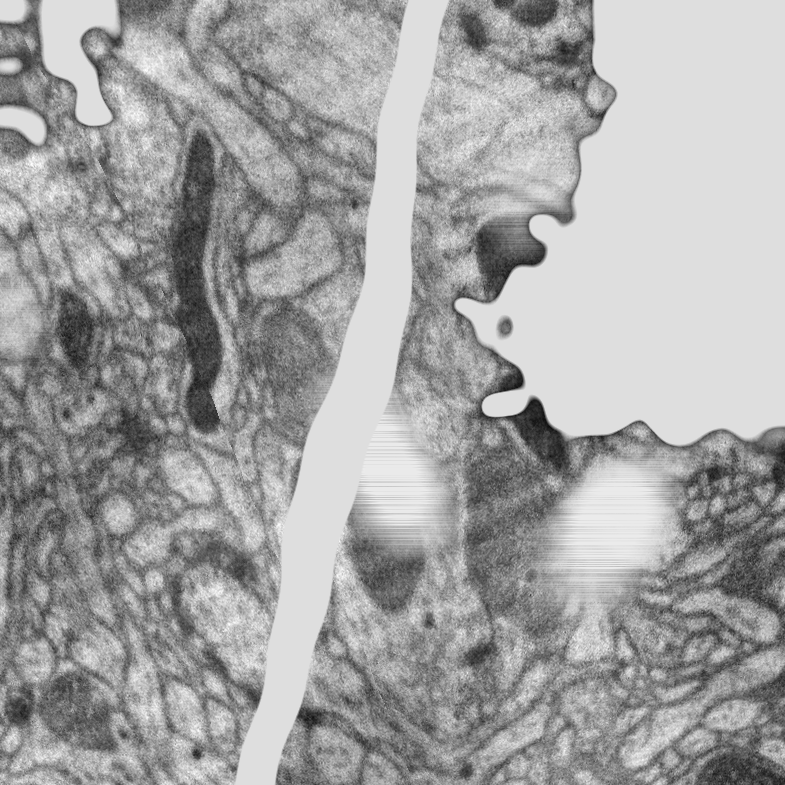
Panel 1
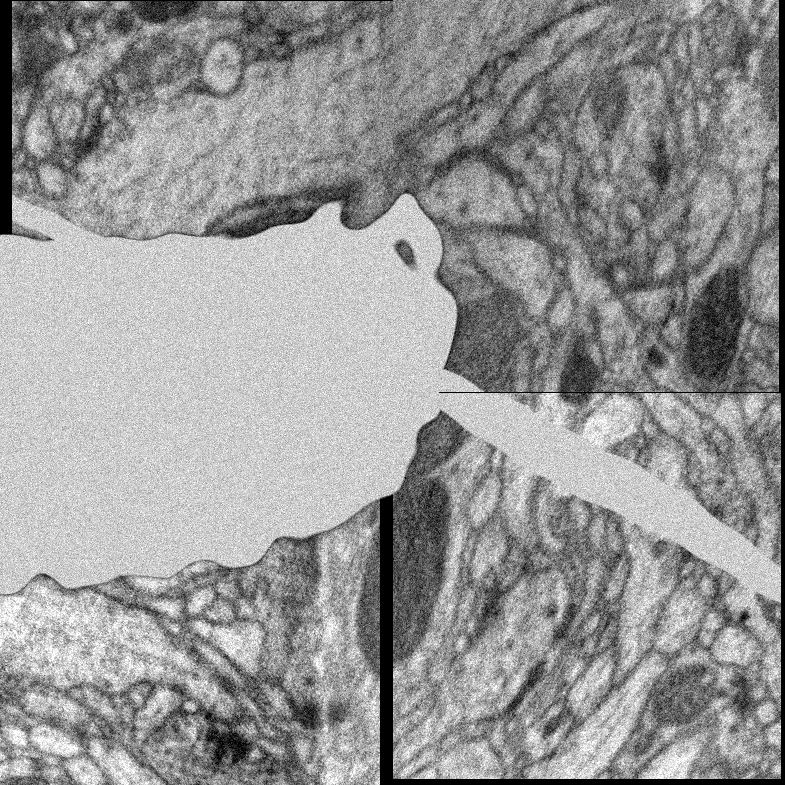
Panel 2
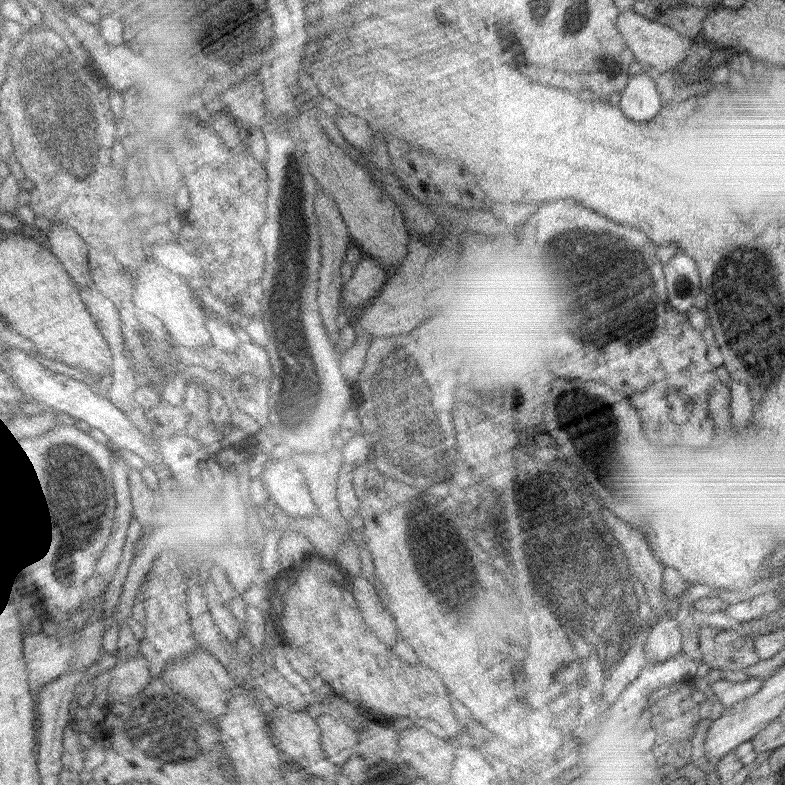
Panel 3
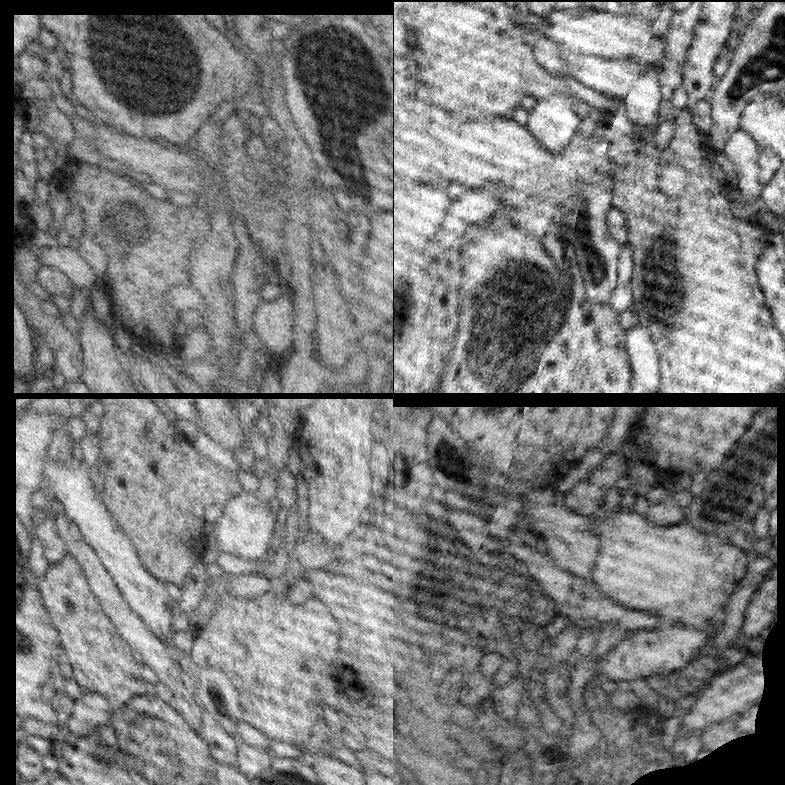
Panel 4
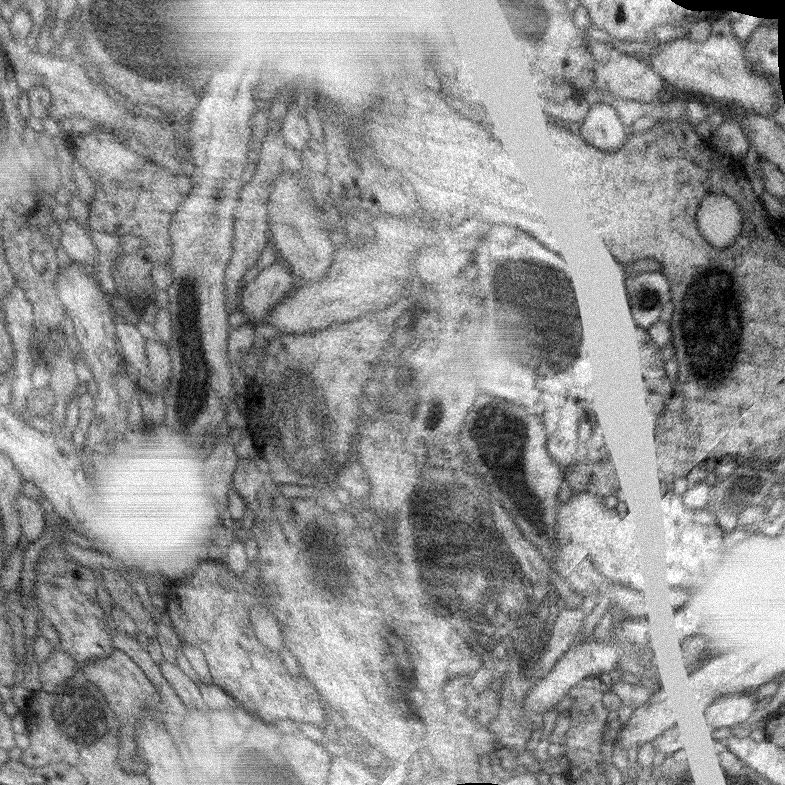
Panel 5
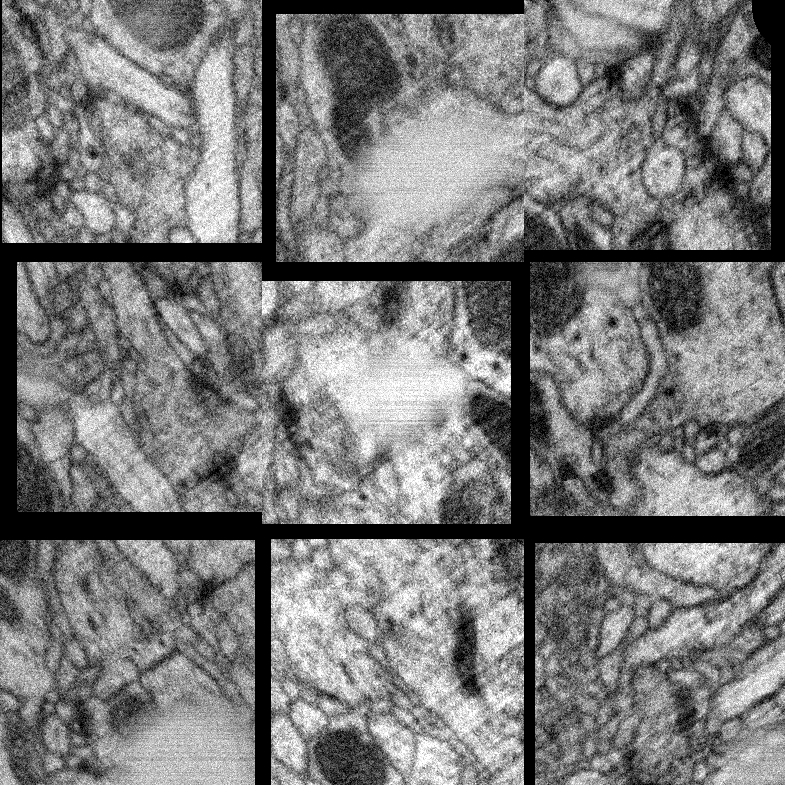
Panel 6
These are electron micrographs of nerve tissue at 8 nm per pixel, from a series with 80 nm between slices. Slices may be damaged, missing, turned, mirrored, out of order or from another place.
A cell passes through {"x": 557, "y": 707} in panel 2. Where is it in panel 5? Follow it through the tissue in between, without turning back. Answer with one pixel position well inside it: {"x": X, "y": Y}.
{"x": 226, "y": 734}

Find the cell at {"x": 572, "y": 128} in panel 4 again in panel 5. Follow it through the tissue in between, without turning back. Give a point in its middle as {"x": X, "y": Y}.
{"x": 603, "y": 127}

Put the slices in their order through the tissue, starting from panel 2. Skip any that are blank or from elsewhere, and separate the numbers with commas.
2, 1, 3, 5, 6, 4

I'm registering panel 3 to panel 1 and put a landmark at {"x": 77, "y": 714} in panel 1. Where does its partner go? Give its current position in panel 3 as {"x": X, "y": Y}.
{"x": 163, "y": 731}

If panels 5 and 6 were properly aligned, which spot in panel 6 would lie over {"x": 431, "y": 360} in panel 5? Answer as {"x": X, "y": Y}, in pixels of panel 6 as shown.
{"x": 414, "y": 350}

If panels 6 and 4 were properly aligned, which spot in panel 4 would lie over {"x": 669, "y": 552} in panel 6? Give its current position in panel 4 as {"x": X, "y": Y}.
{"x": 617, "y": 576}

